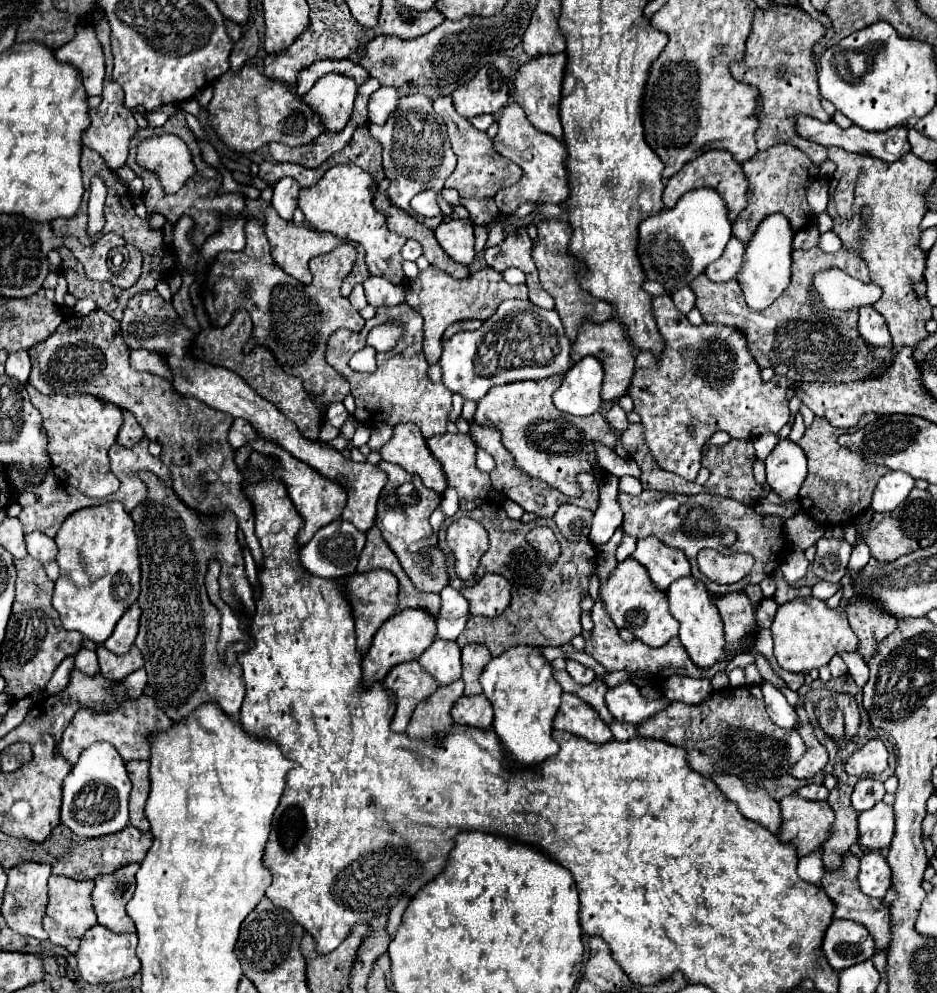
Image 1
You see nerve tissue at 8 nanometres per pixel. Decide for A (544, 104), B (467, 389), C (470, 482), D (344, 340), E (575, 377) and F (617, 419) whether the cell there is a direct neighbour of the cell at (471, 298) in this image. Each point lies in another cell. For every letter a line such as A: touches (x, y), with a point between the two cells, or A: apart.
A: apart
B: touches (502, 302)
C: apart
D: touches (422, 330)
E: apart
F: apart

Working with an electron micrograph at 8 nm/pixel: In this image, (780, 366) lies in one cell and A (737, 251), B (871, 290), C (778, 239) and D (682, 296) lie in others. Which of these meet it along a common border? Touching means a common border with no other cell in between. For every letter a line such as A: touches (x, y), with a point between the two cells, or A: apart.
A: touches (716, 282)
B: touches (847, 274)
C: touches (775, 299)
D: touches (694, 294)

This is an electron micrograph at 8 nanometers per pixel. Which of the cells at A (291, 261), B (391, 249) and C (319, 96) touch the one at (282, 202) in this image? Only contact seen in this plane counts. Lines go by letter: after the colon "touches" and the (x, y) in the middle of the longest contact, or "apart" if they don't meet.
A: touches (279, 214)
B: touches (298, 197)
C: apart

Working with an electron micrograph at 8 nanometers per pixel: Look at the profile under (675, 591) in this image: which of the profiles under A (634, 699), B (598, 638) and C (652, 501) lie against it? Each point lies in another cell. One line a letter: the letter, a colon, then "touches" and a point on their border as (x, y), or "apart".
A: apart
B: touches (693, 662)
C: touches (698, 579)

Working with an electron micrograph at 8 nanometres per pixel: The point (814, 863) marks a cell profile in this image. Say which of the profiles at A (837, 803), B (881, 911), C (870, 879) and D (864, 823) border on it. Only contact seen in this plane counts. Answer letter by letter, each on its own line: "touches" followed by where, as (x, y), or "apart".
A: touches (822, 857)
B: touches (821, 877)
C: apart
D: apart

